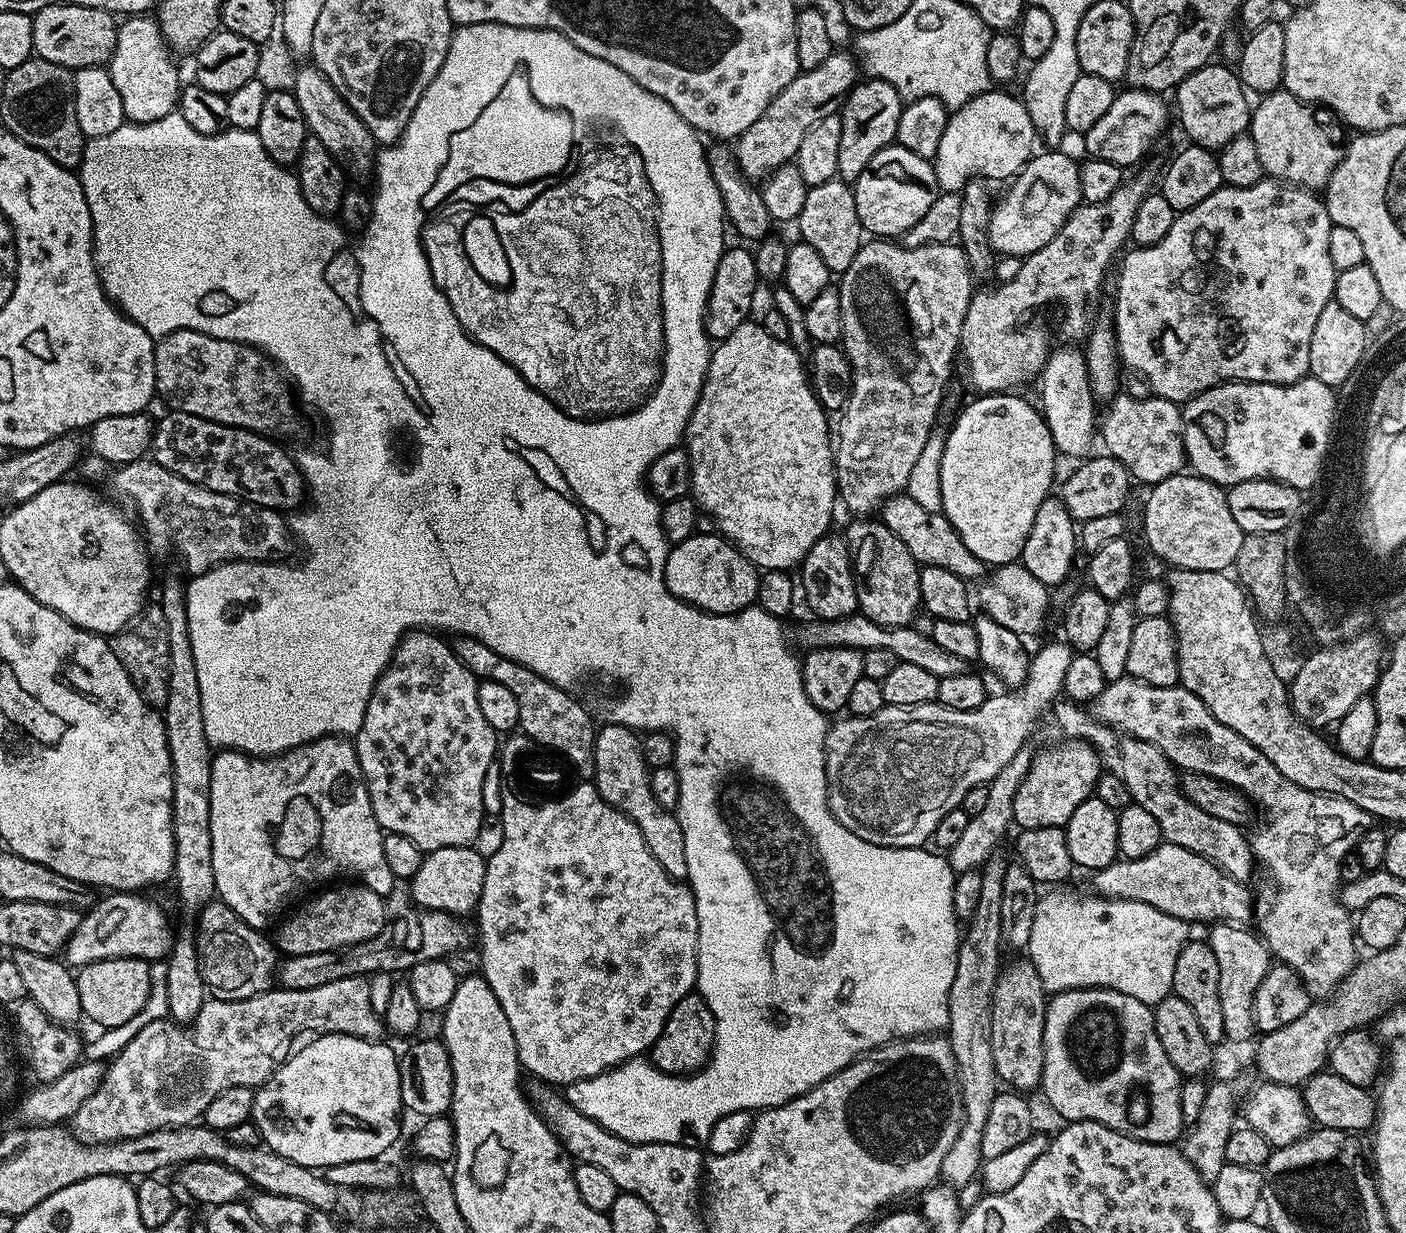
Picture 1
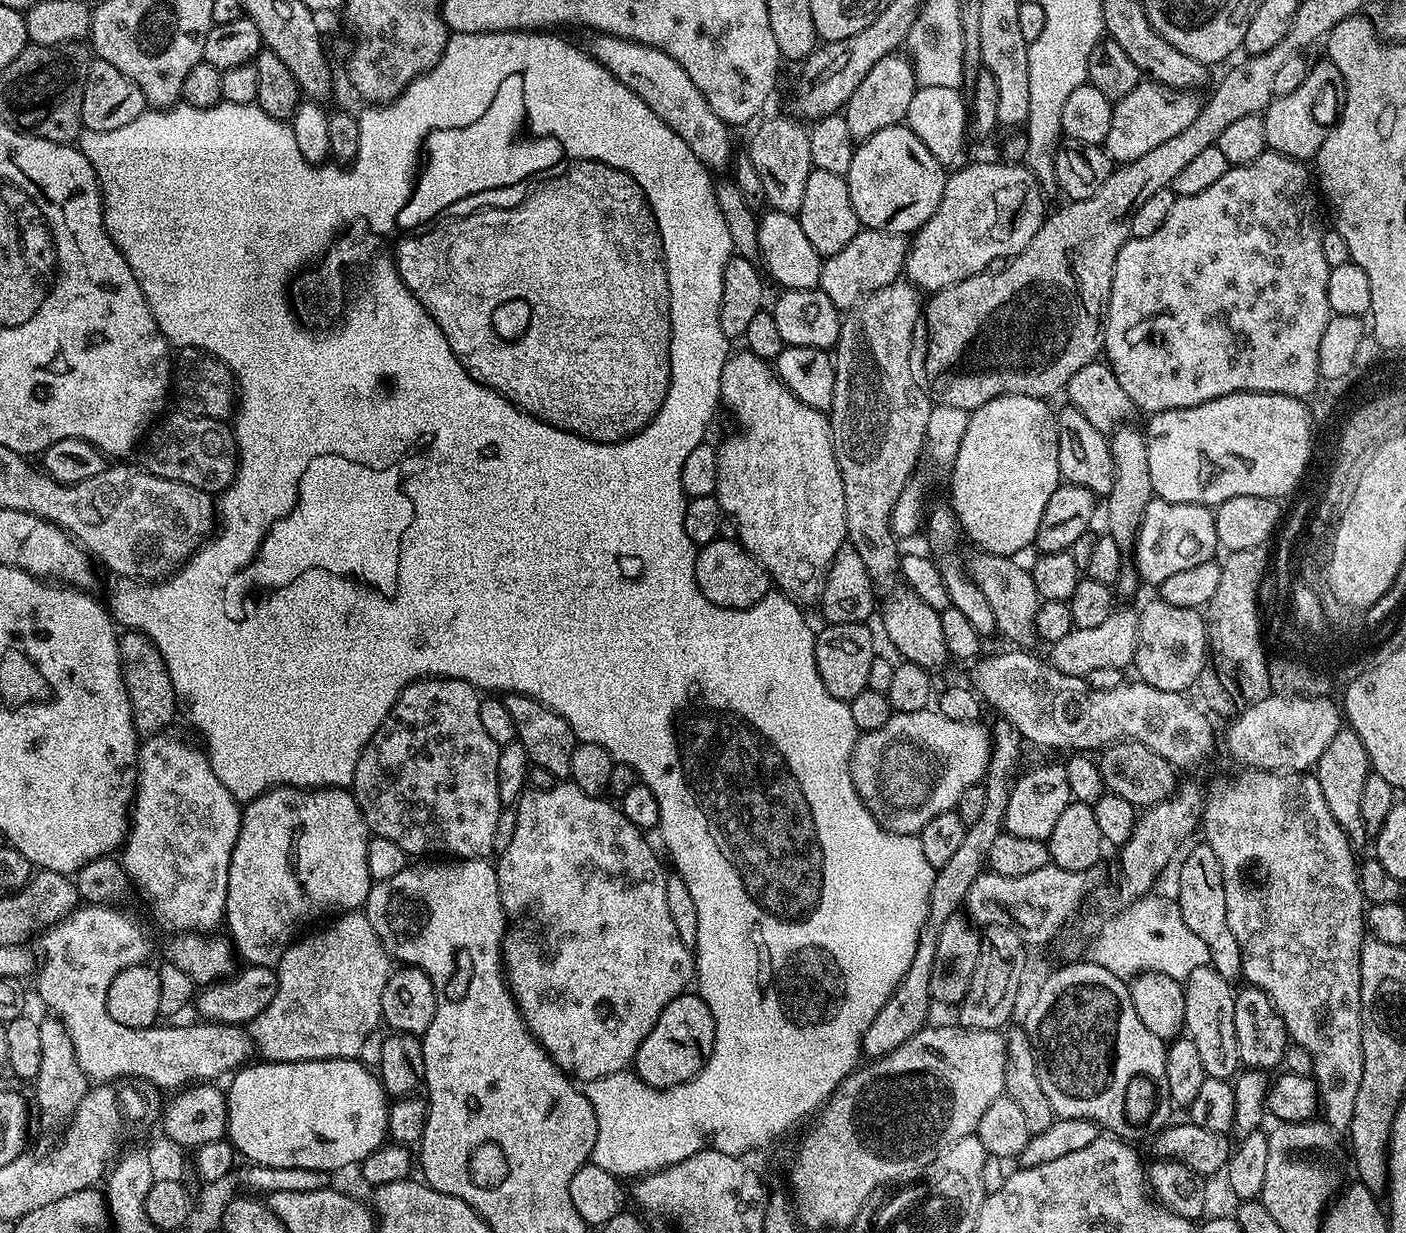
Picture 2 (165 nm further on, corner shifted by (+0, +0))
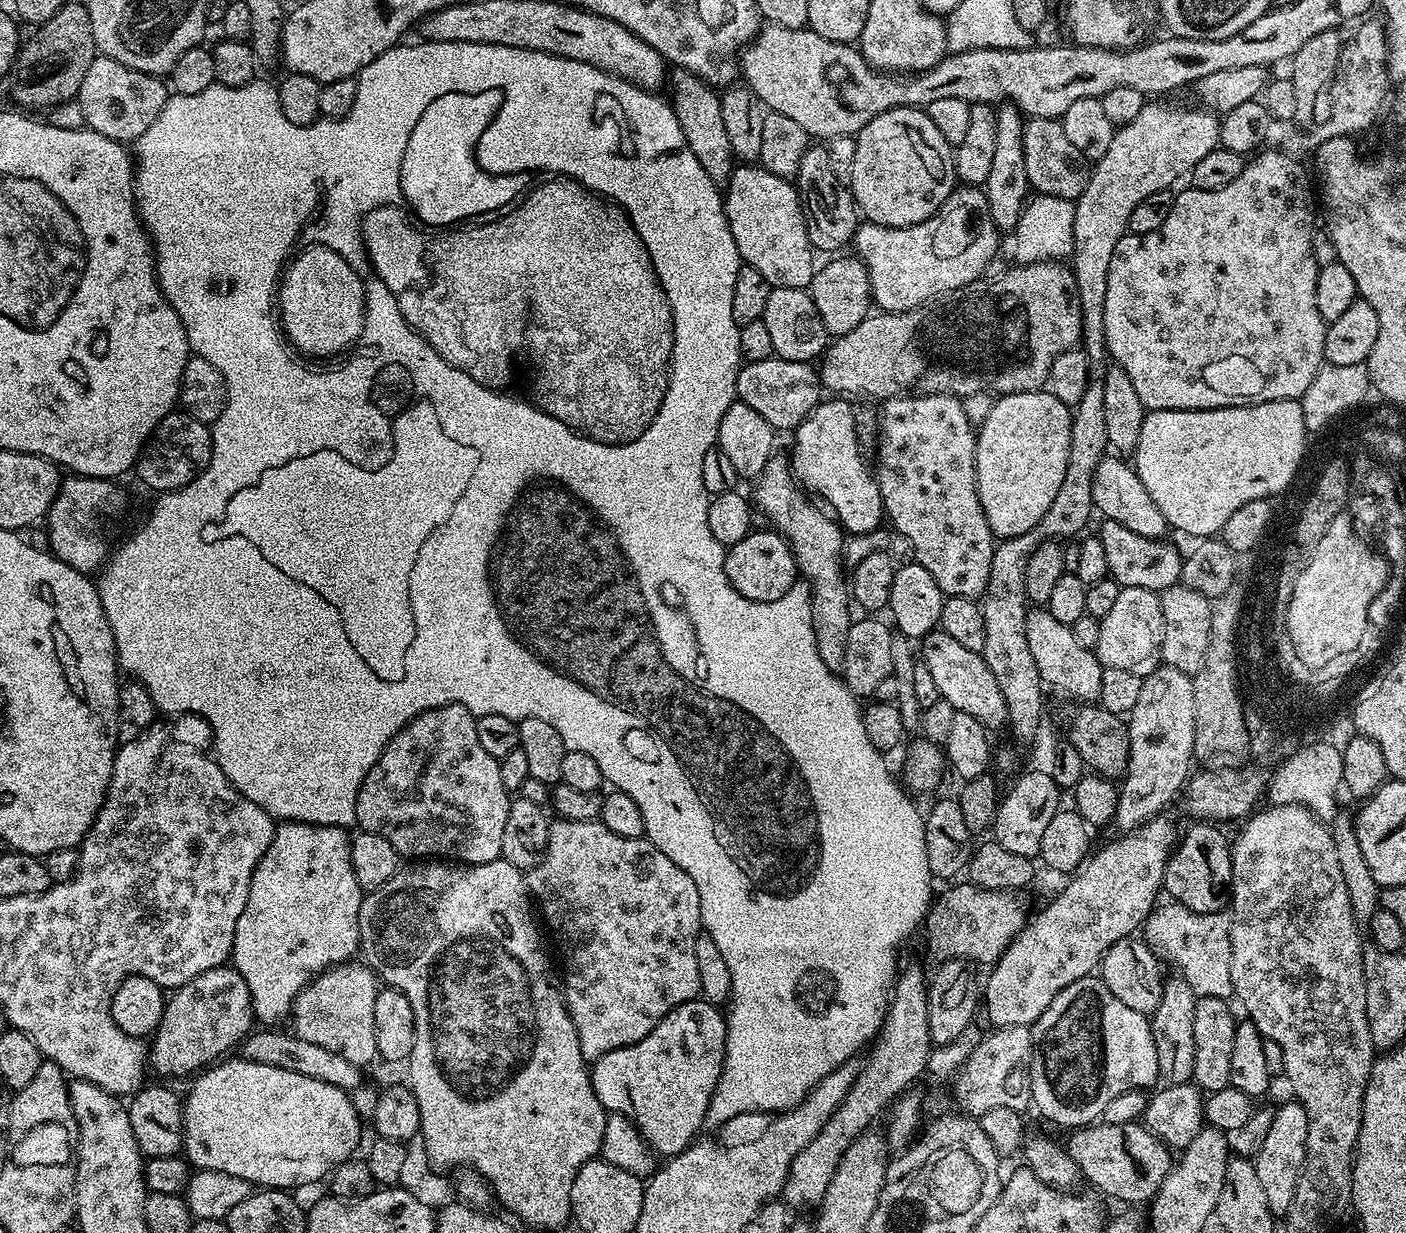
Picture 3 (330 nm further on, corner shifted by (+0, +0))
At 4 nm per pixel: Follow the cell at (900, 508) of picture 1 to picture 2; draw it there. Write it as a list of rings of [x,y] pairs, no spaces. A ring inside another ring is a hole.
[[[983,550],[966,560],[968,574],[978,588],[986,594],[986,602],[990,602],[990,610],[994,610],[996,632],[1009,640],[1009,645],[1020,650],[1028,650],[1038,640],[1036,635],[1036,615],[1041,606],[1040,595],[1034,586],[1034,578],[1027,567],[1019,564],[1019,559],[1010,556],[999,556]]]

